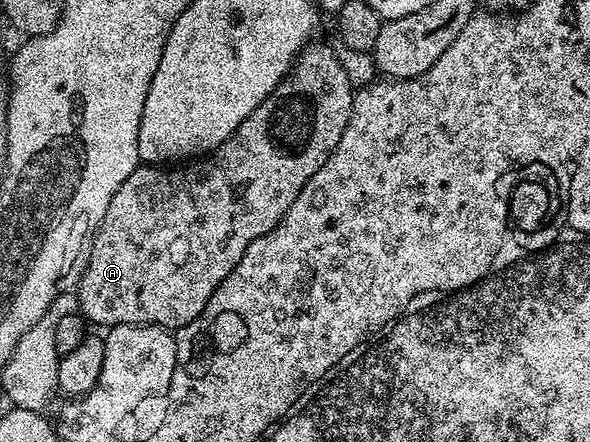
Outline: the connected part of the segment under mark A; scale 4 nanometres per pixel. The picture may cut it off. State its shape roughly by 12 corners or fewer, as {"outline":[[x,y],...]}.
{"outline":[[307,45],[228,140],[140,164],[76,287],[196,320],[332,156],[355,87]]}

